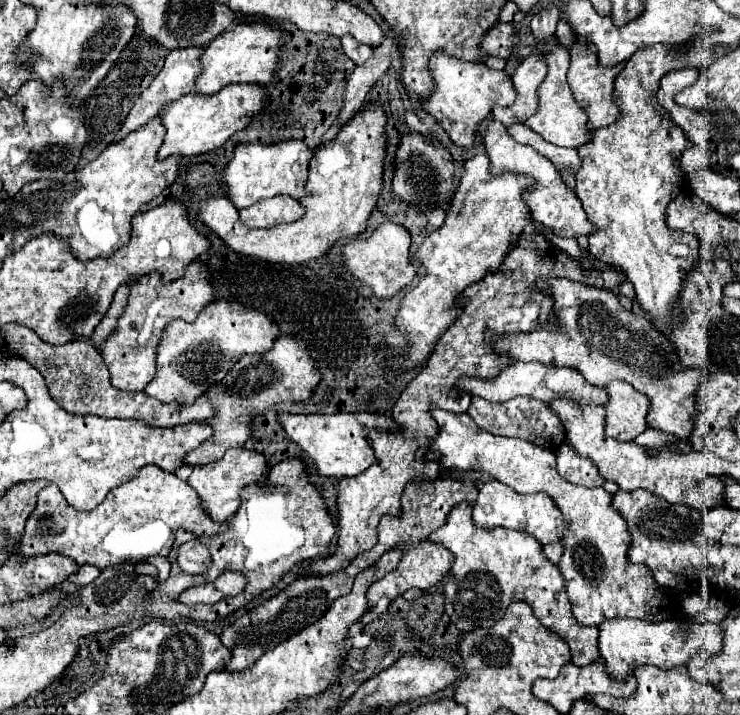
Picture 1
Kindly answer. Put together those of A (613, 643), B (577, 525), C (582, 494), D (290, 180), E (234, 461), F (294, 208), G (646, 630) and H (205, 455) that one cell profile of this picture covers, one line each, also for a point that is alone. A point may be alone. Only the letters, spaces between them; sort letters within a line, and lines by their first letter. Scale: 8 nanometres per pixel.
A G
B C
D
E
F
H

